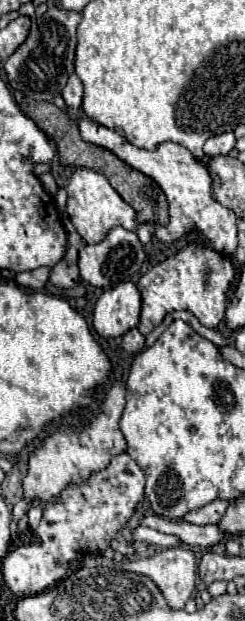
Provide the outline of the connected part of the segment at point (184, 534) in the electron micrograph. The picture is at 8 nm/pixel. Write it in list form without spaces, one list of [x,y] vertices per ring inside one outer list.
[[[156,514],[144,516],[142,524],[156,528],[160,532],[166,532],[166,534],[174,534],[188,546],[202,546],[202,548],[214,546],[226,536],[226,532],[222,532],[218,526],[198,526],[198,524],[190,524],[184,520],[182,522],[180,520],[178,522],[176,520],[162,520]]]

